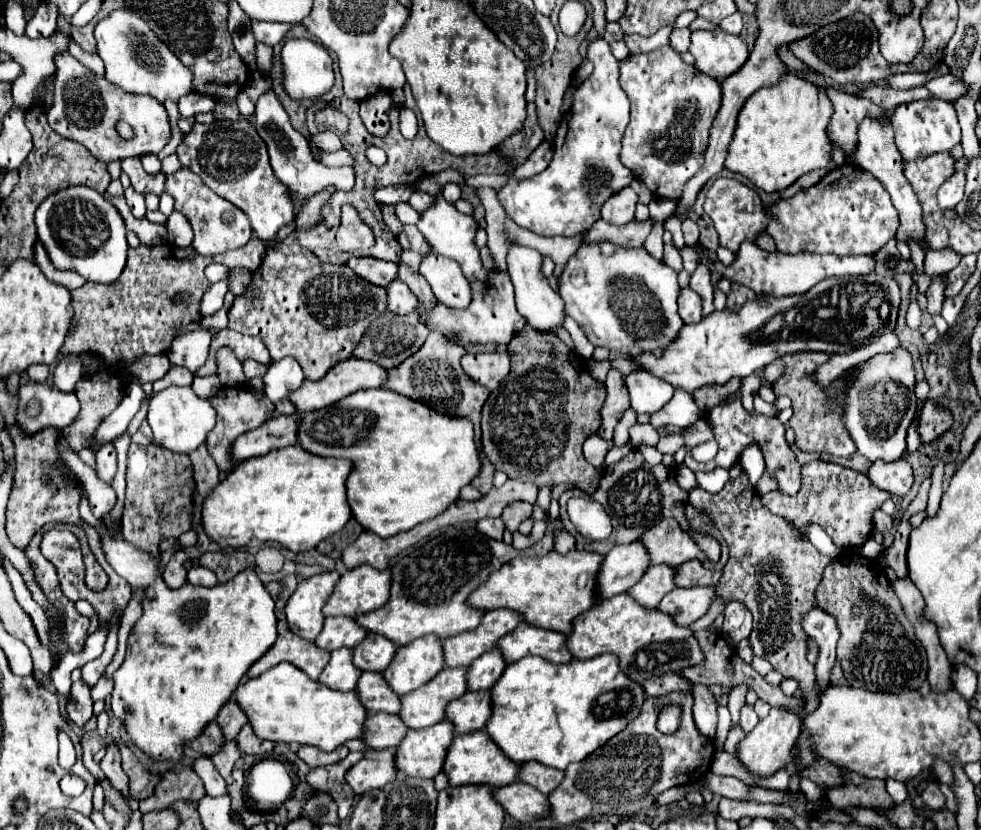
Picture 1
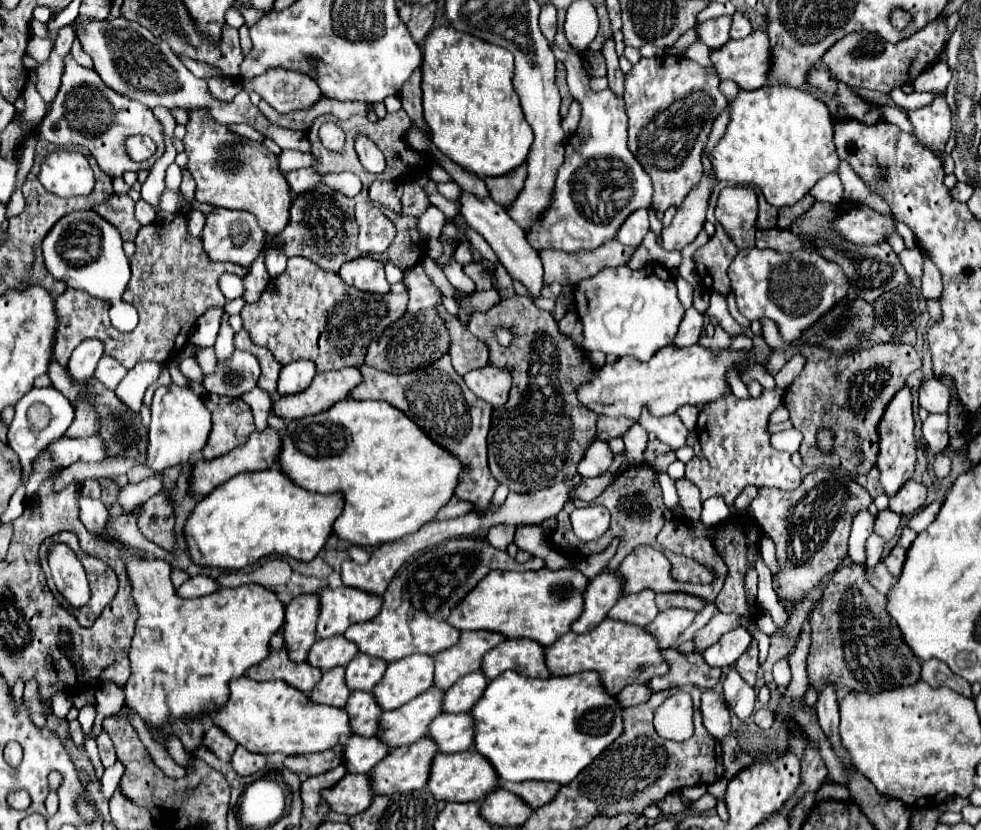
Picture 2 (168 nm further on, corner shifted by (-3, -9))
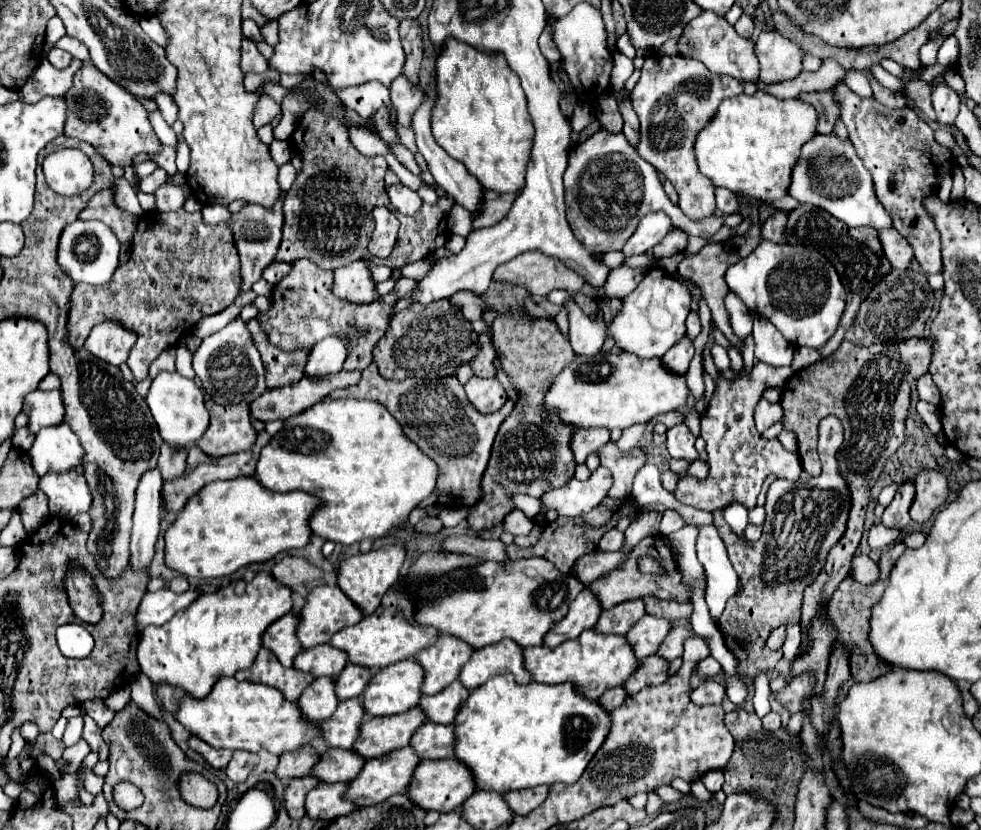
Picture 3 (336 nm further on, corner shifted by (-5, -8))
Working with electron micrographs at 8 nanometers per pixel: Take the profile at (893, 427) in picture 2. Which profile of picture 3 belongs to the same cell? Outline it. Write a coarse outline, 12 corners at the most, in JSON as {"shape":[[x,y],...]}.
{"shape":[[900,484],[882,514],[882,524],[902,530],[910,522],[908,508],[914,484]]}

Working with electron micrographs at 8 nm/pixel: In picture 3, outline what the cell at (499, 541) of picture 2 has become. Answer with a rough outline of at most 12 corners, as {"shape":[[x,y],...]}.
{"shape":[[518,508],[506,514],[502,528],[512,536],[528,534],[534,522]]}

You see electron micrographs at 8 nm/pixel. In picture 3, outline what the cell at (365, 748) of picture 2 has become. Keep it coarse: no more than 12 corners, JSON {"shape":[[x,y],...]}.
{"shape":[[328,748],[312,774],[322,782],[352,782],[366,760]]}

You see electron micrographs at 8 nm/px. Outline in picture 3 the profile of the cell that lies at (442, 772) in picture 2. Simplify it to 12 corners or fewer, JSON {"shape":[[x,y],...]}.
{"shape":[[420,762],[410,798],[450,812],[476,792],[468,766]]}

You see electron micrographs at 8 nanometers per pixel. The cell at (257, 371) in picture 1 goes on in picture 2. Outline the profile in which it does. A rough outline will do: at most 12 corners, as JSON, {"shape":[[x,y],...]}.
{"shape":[[238,351],[204,375],[208,393],[242,397],[260,377],[258,359]]}

